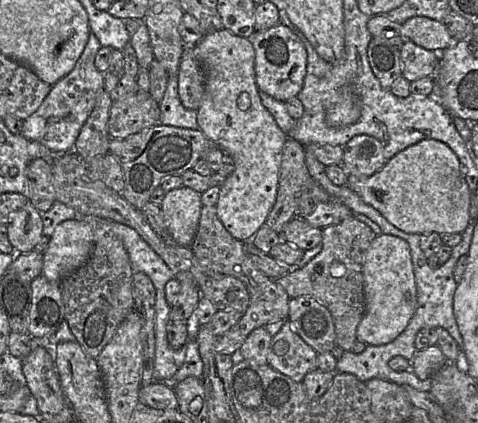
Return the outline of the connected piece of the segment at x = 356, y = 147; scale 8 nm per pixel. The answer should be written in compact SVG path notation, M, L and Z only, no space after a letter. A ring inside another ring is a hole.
M357 135L343 147L342 166L348 175L369 177L385 164L383 146L370 135Z

